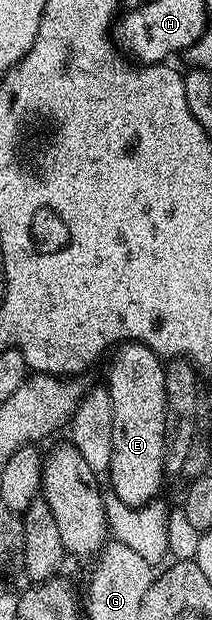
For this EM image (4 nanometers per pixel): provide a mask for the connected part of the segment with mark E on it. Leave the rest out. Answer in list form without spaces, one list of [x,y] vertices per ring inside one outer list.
[[[127,341],[120,344],[112,353],[115,354],[111,357],[111,366],[107,369],[105,381],[105,388],[109,391],[109,399],[113,403],[113,451],[109,489],[117,495],[117,499],[121,499],[121,503],[150,505],[158,498],[155,496],[162,491],[165,481],[165,361],[140,341]]]

